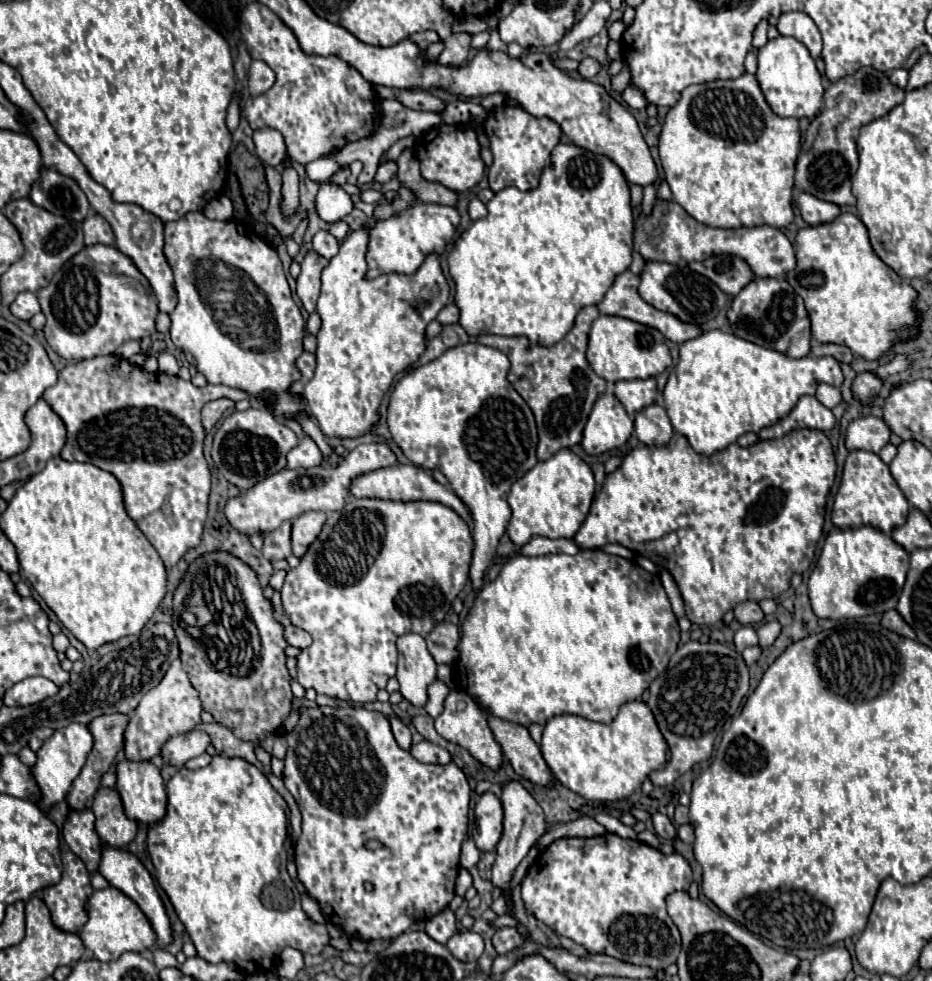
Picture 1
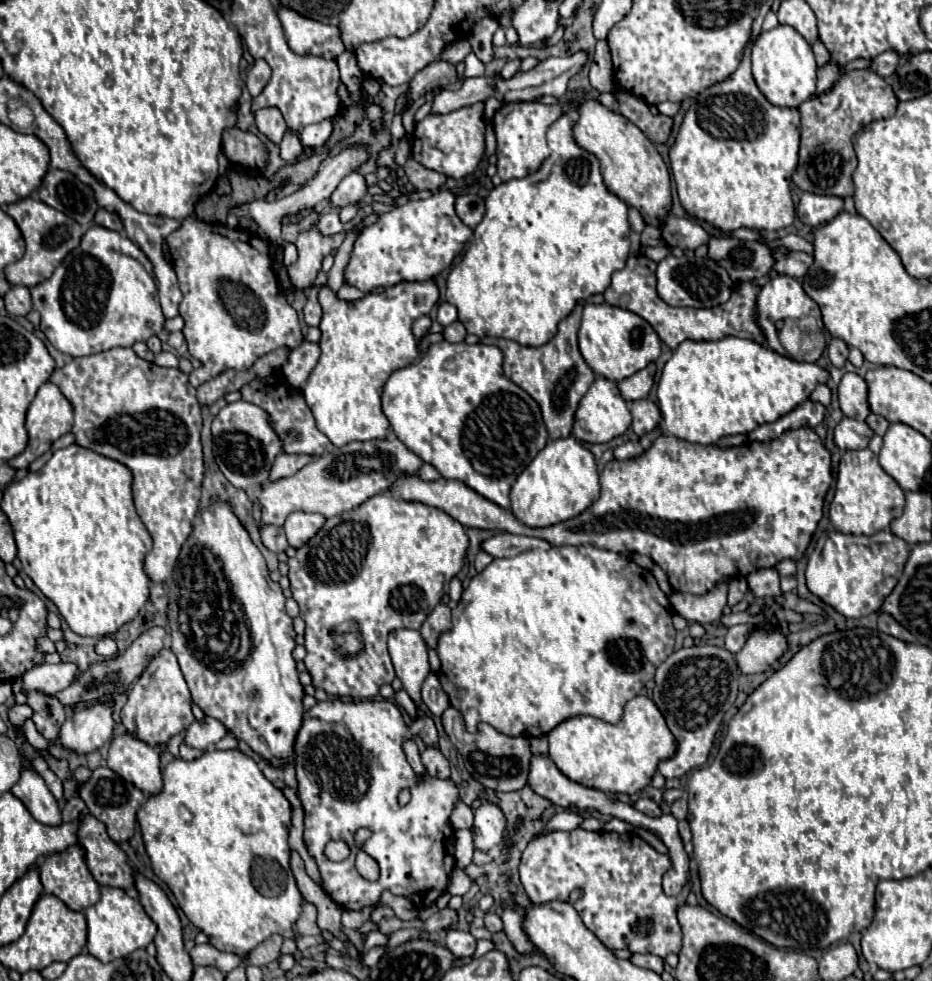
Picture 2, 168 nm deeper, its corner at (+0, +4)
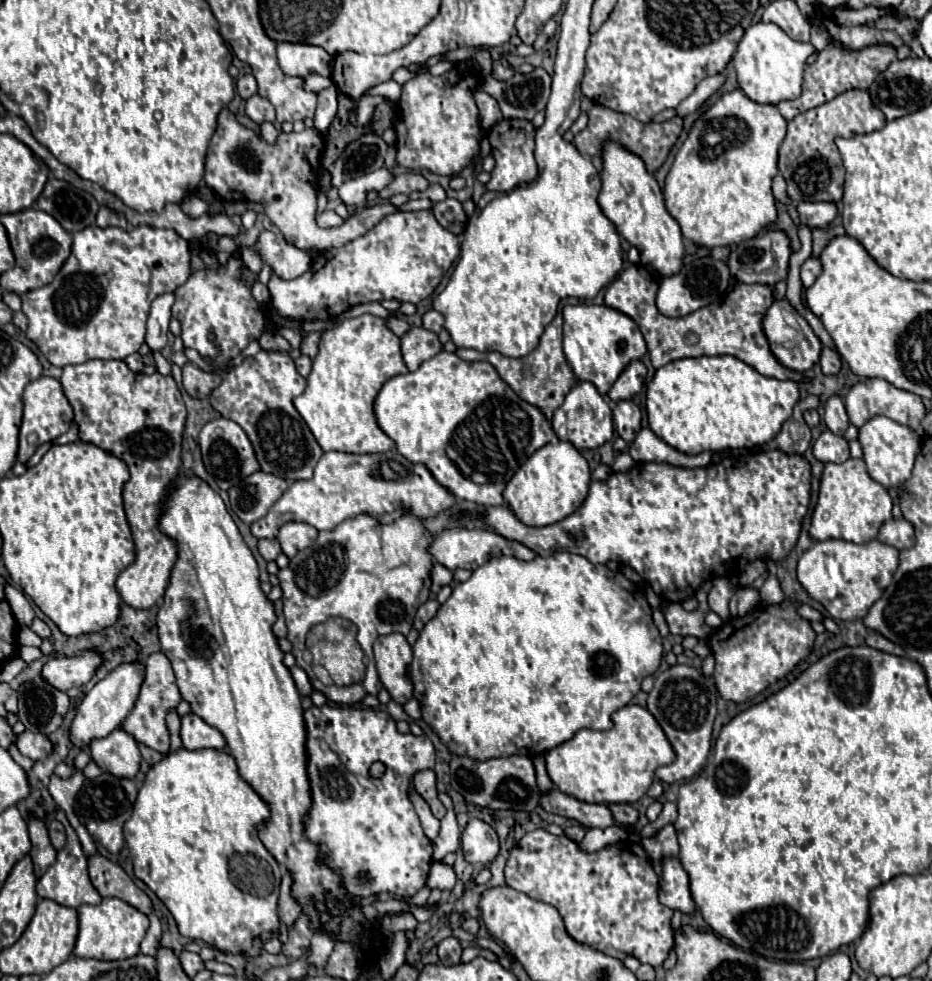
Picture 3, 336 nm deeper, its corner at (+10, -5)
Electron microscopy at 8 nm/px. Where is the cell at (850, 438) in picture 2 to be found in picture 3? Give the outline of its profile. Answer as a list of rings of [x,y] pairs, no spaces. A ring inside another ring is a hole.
[[[822,432],[820,438],[812,446],[812,454],[820,462],[846,462],[850,458],[848,442],[842,436],[836,436],[832,432]]]

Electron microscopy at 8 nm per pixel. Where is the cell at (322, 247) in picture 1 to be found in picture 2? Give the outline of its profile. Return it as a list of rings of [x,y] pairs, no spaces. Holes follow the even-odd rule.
[[[326,213],[326,215],[320,215],[320,219],[318,219],[318,229],[320,229],[320,233],[324,233],[326,237],[330,237],[330,235],[342,233],[342,231],[346,229],[346,225],[340,223],[338,213]]]

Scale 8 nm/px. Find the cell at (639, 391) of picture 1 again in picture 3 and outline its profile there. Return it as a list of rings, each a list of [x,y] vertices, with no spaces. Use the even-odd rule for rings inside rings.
[[[642,360],[630,362],[624,368],[624,372],[618,376],[618,380],[614,382],[612,390],[608,392],[610,400],[618,402],[618,400],[630,400],[630,398],[634,398],[642,390],[644,378],[646,378],[646,366],[642,364]]]

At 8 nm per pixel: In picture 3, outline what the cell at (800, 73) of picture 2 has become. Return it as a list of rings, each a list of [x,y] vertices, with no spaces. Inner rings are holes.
[[[758,22],[744,30],[732,62],[738,74],[738,84],[750,100],[760,104],[778,104],[780,100],[794,100],[800,96],[806,58],[814,52],[816,48],[812,44],[792,40],[780,26]]]

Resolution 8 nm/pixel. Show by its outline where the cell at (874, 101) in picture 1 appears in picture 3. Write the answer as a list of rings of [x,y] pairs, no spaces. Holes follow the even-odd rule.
[[[848,90],[834,100],[806,110],[788,122],[788,134],[780,146],[778,170],[786,178],[788,196],[794,202],[840,202],[844,190],[844,166],[834,140],[838,136],[870,134],[886,124],[884,114],[872,106],[866,90]]]

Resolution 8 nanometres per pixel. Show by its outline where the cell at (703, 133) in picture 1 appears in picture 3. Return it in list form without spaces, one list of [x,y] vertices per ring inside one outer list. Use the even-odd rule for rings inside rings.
[[[742,90],[724,94],[712,108],[698,116],[686,142],[678,150],[666,176],[664,200],[672,218],[678,220],[686,240],[696,246],[730,246],[758,236],[776,220],[776,200],[772,196],[772,178],[778,174],[778,148],[786,136],[786,120],[774,104],[758,104]]]

